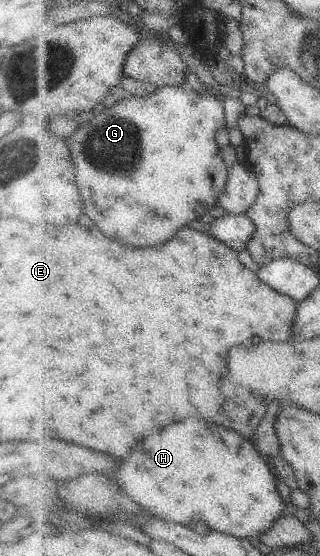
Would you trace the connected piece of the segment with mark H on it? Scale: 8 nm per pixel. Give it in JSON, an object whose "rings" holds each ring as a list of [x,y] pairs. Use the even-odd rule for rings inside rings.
{"rings":[[[188,418],[184,422],[168,426],[160,436],[148,436],[134,446],[134,452],[124,458],[124,466],[118,472],[118,484],[128,492],[140,506],[156,517],[169,521],[192,524],[204,520],[212,530],[250,540],[264,540],[287,517],[289,504],[280,496],[278,482],[274,482],[272,464],[258,450],[255,442],[248,442],[240,432],[228,430],[220,424],[210,424],[200,418]]]}

